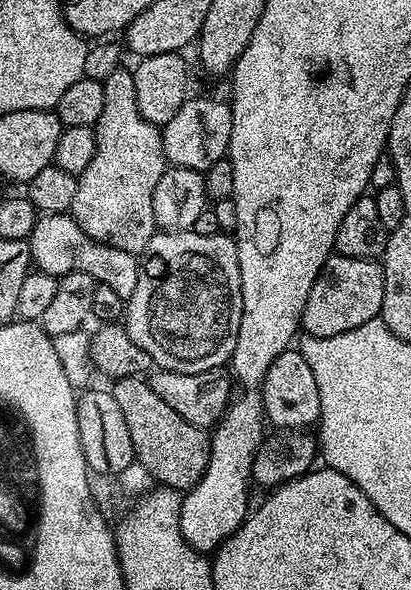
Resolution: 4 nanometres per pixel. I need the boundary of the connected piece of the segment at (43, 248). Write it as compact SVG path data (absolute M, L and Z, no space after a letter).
M43 213L37 220L27 244L33 265L46 274L61 278L70 272L83 272L92 277L95 283L111 287L125 302L130 299L139 277L139 259L137 255L120 248L100 243L88 236L77 222L68 215L48 215Z

